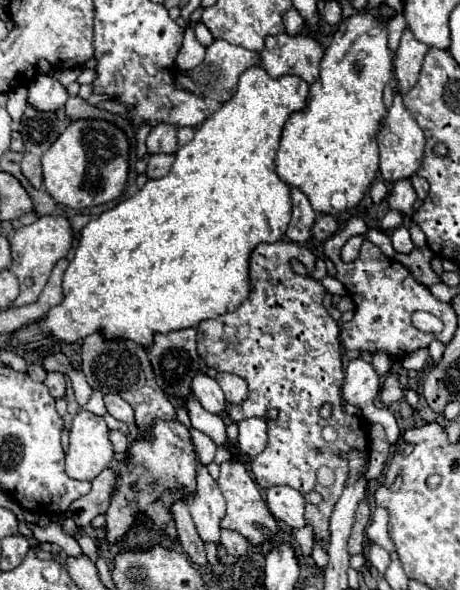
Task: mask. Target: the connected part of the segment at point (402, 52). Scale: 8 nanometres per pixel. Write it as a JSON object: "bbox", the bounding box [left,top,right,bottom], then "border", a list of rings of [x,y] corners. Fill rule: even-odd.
{"bbox":[394,29,430,89],"border":[[[410,29],[404,31],[404,35],[400,39],[400,47],[396,51],[396,59],[394,59],[396,79],[402,89],[410,89],[416,83],[424,55],[428,49],[430,49],[428,45],[414,39]]]}

